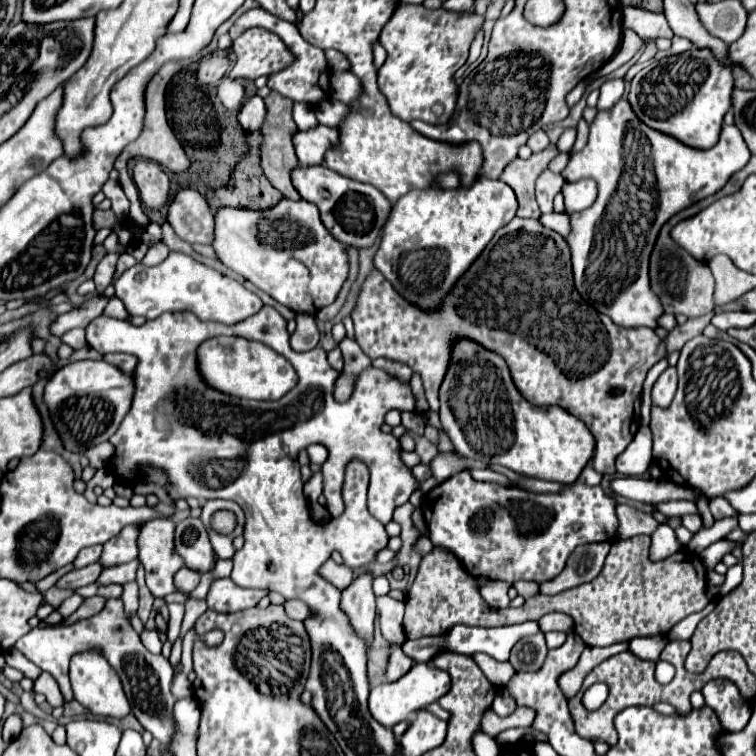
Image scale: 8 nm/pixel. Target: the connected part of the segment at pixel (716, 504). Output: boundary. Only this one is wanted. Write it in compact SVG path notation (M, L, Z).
M713 497L709 503L709 509L715 519L723 519L723 517L729 517L735 513L735 509L731 507L731 503L725 497Z

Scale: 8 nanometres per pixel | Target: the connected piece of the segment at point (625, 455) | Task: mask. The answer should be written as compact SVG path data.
M667 357L656 363L647 373L641 394L641 424L633 441L617 457L617 473L621 475L643 475L647 473L651 457L651 429L649 429L652 407L651 390L659 375L669 366Z

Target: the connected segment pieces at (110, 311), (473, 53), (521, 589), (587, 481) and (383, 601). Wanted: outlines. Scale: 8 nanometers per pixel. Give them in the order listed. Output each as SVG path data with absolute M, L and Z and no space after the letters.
M115 297L109 301L109 305L105 307L103 313L105 313L105 315L111 315L111 317L115 317L115 319L125 319L125 317L127 317L125 305L123 305L119 299L115 299Z
M481 27L479 31L477 32L477 35L471 44L470 51L469 51L469 56L466 61L467 64L472 64L475 62L478 57L480 56L482 45L483 45L483 37L484 37L484 29Z
M519 581L519 583L514 583L513 587L517 589L517 593L519 593L521 597L525 597L525 599L539 593L539 585L537 585L537 583L529 583L529 581Z
M587 465L583 469L583 473L579 475L579 481L575 481L575 483L583 483L587 487L595 487L595 485L599 485L599 481L601 481L601 475L595 469L591 469L591 465Z
M389 595L377 597L377 611L379 611L379 625L381 633L389 643L403 645L405 633L403 633L403 607L395 605L395 599Z

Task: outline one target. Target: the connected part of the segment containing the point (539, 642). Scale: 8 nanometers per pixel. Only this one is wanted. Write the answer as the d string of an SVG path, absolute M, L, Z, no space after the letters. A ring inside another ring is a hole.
M543 633L523 637L515 643L509 663L513 665L515 671L535 671L543 665L547 657L547 645L543 639Z

